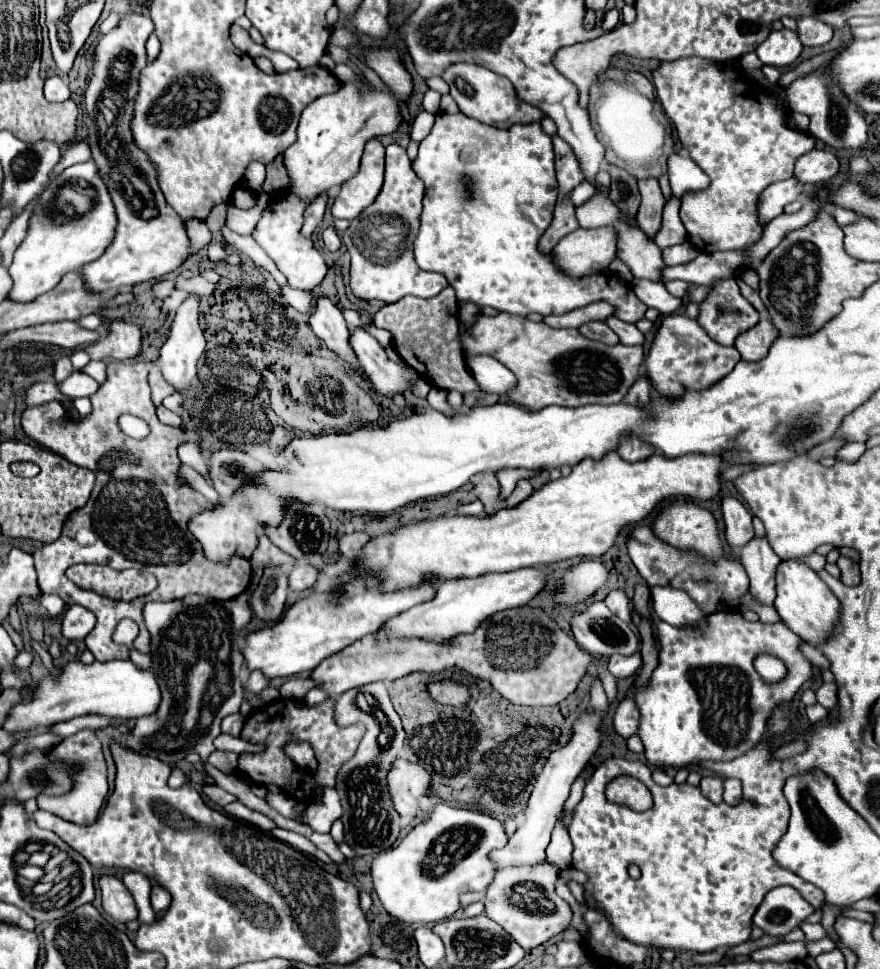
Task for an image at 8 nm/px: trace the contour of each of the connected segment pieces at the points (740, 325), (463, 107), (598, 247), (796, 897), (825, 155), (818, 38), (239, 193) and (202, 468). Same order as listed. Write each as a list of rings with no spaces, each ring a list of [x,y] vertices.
[[[726,279],[716,283],[700,305],[698,323],[714,341],[732,345],[738,335],[758,323],[758,311],[740,295],[736,281]]]
[[[454,63],[454,65],[450,65],[450,69],[444,69],[444,73],[440,77],[450,85],[450,95],[458,103],[460,111],[482,123],[510,127],[514,123],[534,123],[544,117],[544,113],[540,109],[520,101],[514,95],[512,83],[506,77],[496,75],[486,67],[478,67],[474,63]]]
[[[612,225],[598,229],[578,227],[554,247],[556,263],[574,277],[600,273],[616,259],[616,239],[618,231]]]
[[[784,885],[772,889],[764,897],[752,921],[766,935],[784,937],[790,931],[794,931],[812,911],[814,907],[810,907],[810,903],[804,901],[804,897],[800,897],[800,893],[794,891],[794,887]]]
[[[812,149],[810,153],[804,153],[804,157],[796,159],[794,177],[804,185],[814,185],[820,181],[828,181],[838,173],[838,159],[832,151]]]
[[[796,17],[798,37],[804,45],[824,45],[832,39],[832,27],[816,17]]]
[[[236,189],[234,195],[232,195],[232,201],[234,201],[236,207],[248,209],[248,207],[252,207],[256,203],[256,195],[252,191],[248,191],[248,189]]]
[[[183,443],[178,447],[180,461],[198,471],[201,475],[209,478],[209,469],[201,456],[201,449],[194,443]]]

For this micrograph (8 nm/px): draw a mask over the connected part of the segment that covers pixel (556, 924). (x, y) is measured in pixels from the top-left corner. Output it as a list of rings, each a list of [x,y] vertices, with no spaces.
[[[540,863],[534,867],[508,867],[496,873],[494,881],[486,887],[484,915],[502,925],[522,949],[532,949],[554,935],[570,927],[572,911],[570,905],[556,895],[558,869],[550,863]]]

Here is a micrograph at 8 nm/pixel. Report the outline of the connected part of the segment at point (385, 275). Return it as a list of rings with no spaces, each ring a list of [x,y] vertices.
[[[396,143],[388,145],[380,195],[370,207],[352,219],[350,227],[342,233],[342,243],[352,257],[350,287],[356,299],[380,299],[384,303],[394,303],[406,295],[434,297],[448,287],[444,275],[422,271],[414,261],[414,237],[418,237],[416,233],[420,229],[422,199],[424,185],[412,171],[406,149]]]

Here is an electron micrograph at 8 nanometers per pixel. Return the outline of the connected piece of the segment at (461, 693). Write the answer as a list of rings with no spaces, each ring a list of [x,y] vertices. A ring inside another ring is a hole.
[[[452,679],[430,681],[426,687],[430,689],[430,697],[434,697],[434,701],[442,705],[464,709],[470,701],[470,689],[466,683],[460,683],[460,681],[452,681]]]

